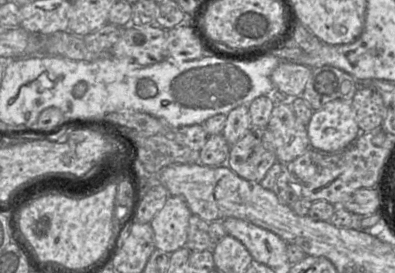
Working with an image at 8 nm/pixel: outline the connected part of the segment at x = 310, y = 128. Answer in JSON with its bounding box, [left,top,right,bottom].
[306,100,360,153]

